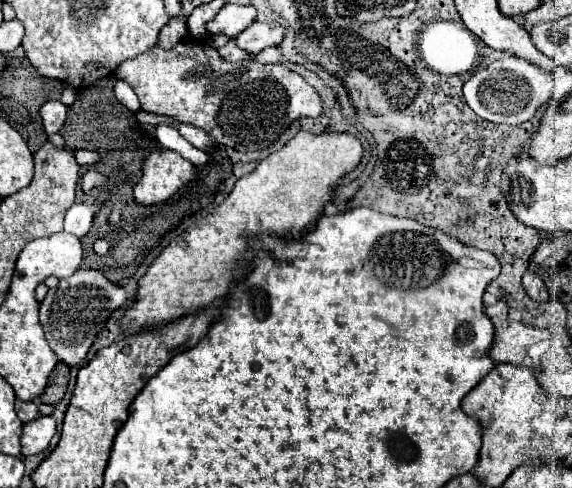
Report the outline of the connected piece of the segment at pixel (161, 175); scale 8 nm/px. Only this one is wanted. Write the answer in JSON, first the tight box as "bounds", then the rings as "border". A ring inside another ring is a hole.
{"bounds":[134,150,196,204],"border":[[[172,150],[152,152],[144,164],[144,176],[134,186],[134,198],[140,204],[166,202],[180,186],[188,184],[196,174],[194,164]]]}

